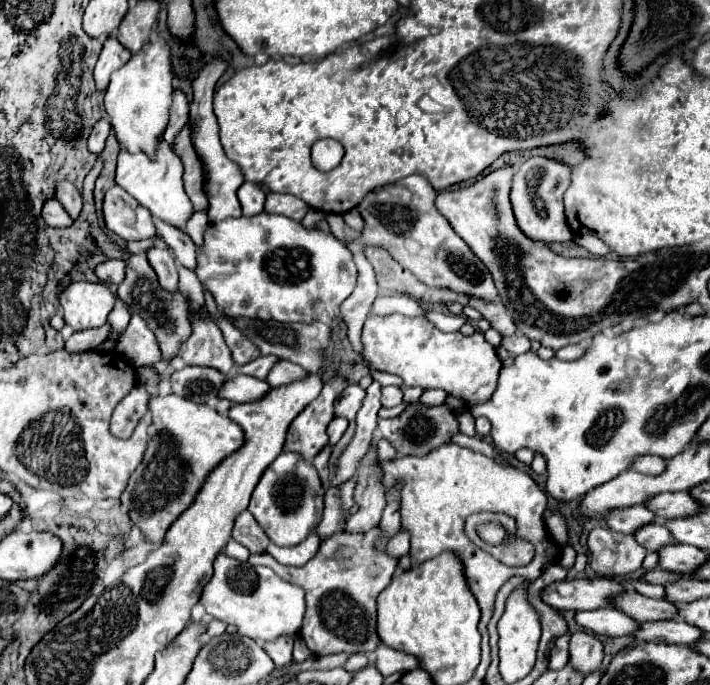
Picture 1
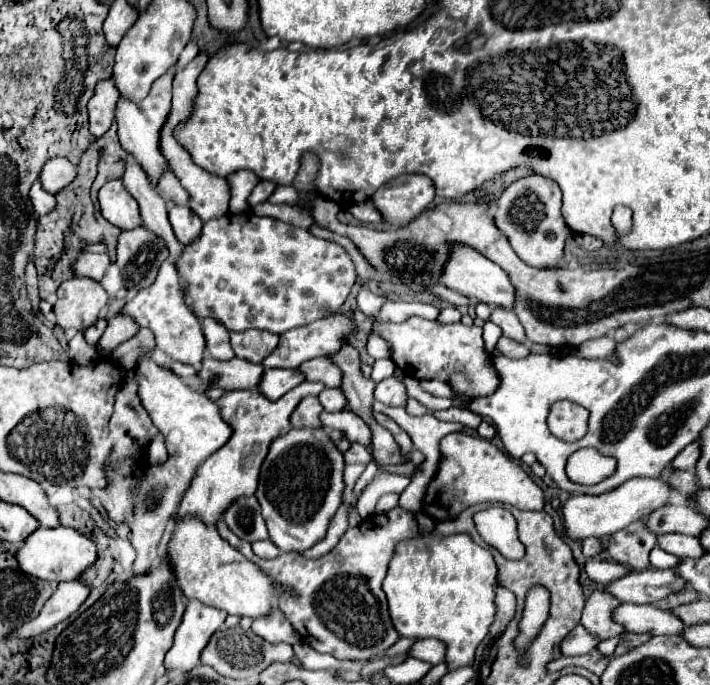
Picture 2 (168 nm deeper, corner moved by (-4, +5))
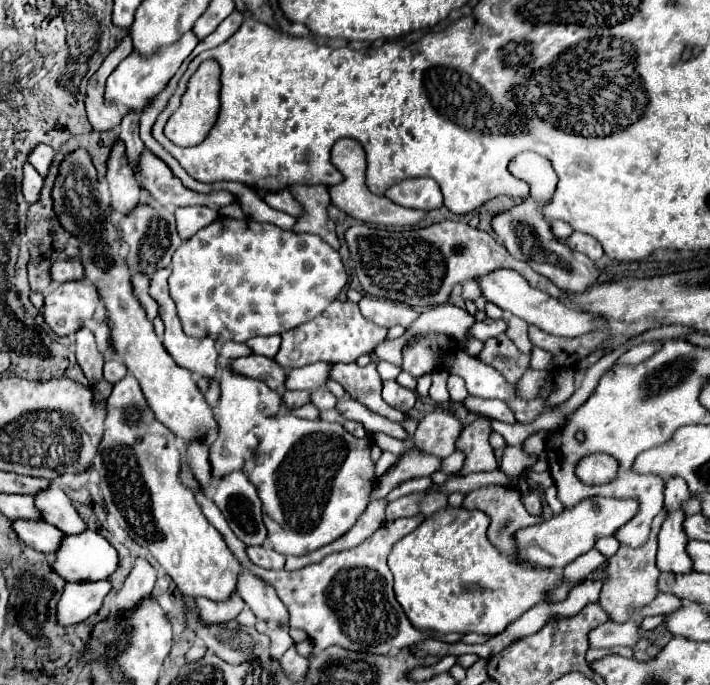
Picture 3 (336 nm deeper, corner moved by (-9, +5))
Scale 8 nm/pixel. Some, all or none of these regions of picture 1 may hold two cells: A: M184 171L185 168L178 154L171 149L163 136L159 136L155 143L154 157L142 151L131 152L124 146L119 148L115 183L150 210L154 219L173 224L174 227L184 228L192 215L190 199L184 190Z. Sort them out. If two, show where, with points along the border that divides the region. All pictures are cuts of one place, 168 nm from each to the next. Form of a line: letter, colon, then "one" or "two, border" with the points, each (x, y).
A: one

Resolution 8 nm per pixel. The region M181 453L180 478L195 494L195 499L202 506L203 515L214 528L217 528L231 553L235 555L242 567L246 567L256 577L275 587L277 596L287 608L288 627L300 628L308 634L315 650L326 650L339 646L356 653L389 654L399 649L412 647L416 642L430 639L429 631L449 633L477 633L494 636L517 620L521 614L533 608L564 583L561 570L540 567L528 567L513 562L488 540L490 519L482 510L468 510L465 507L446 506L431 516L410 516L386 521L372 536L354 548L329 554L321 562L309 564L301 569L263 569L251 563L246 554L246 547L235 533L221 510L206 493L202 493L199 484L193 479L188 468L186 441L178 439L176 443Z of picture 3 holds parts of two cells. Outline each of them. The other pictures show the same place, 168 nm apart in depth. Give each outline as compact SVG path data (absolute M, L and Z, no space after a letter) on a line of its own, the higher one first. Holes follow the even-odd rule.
M178 439L176 443L181 453L180 478L195 494L195 499L202 506L203 515L214 528L217 528L231 553L235 555L242 567L246 567L256 577L275 587L277 596L287 608L288 627L300 628L308 634L315 650L326 650L339 646L356 653L389 654L399 649L412 647L416 642L430 639L429 631L418 630L407 618L402 606L394 594L394 577L388 566L388 557L392 546L410 534L425 520L424 516L410 516L386 521L372 536L354 548L329 554L321 562L309 564L301 569L263 569L251 563L246 554L246 547L235 533L221 510L206 493L202 493L199 484L193 479L188 468L186 441Z
M446 506L437 510L392 546L388 566L394 577L394 594L411 624L418 630L449 633L477 633L494 636L533 608L564 583L561 570L528 567L513 562L488 540L490 519L482 510Z

